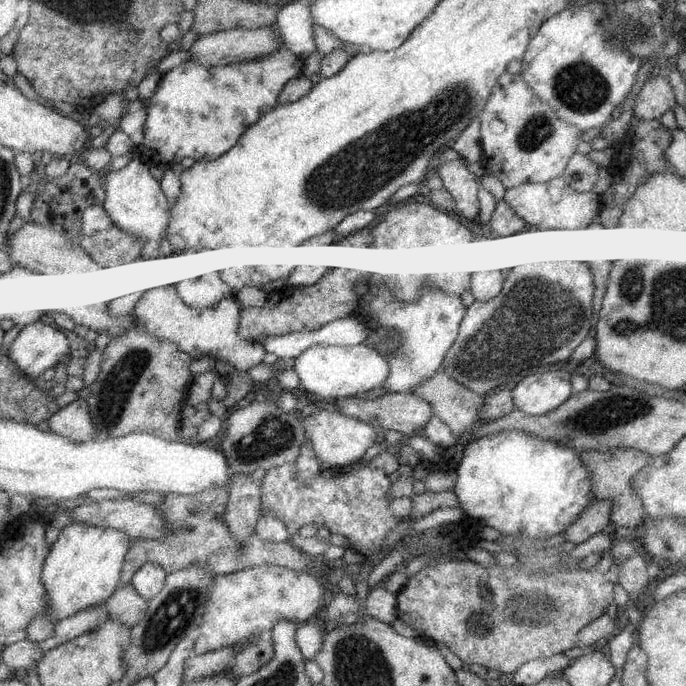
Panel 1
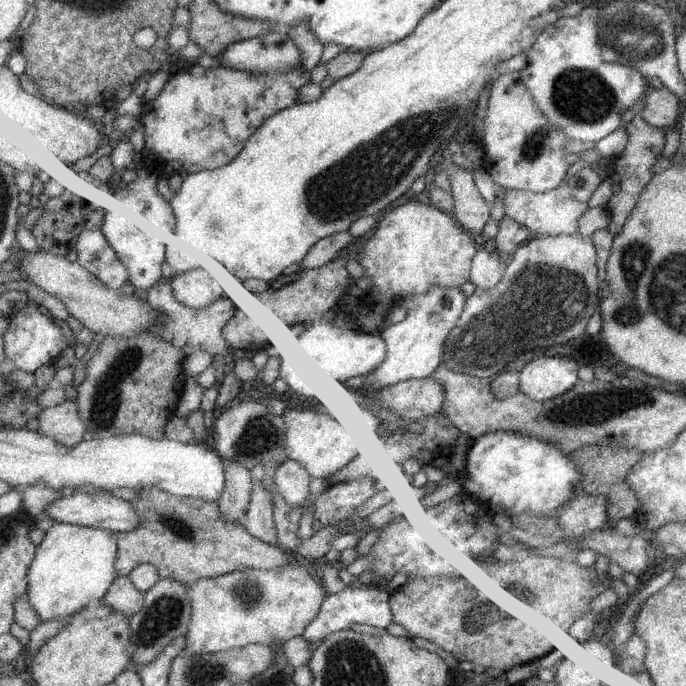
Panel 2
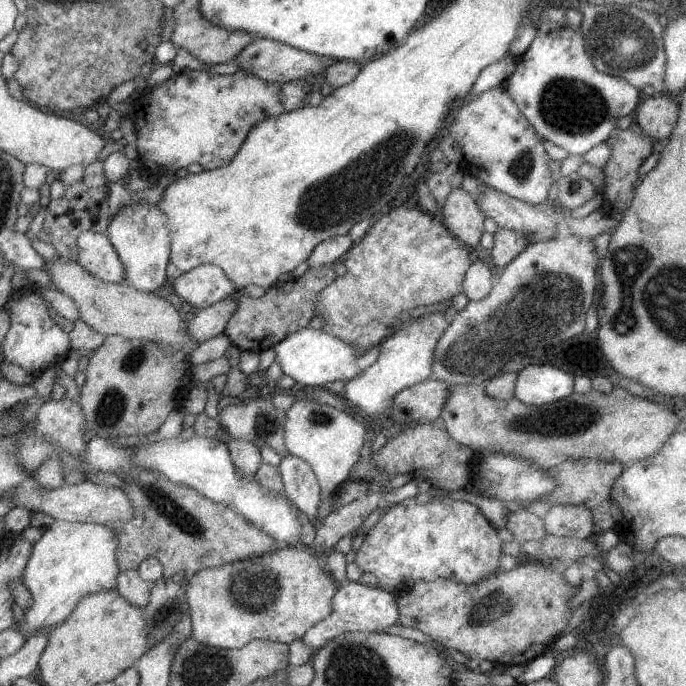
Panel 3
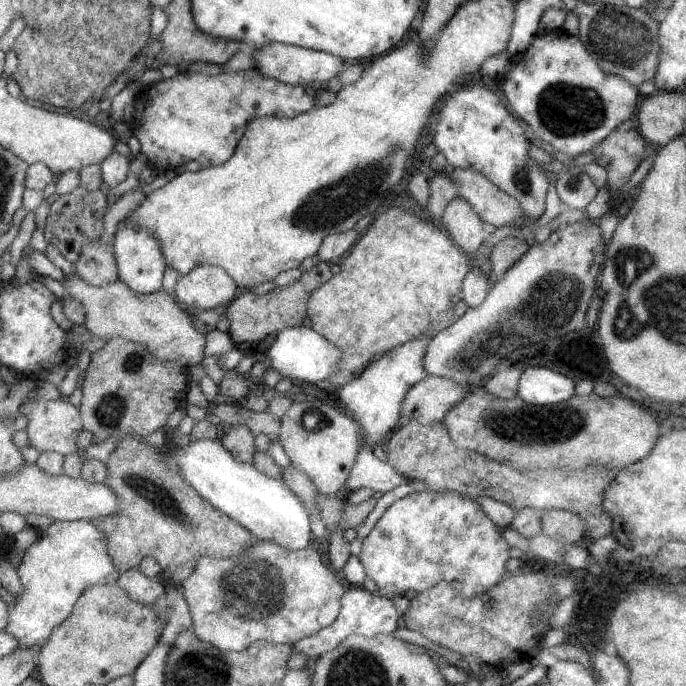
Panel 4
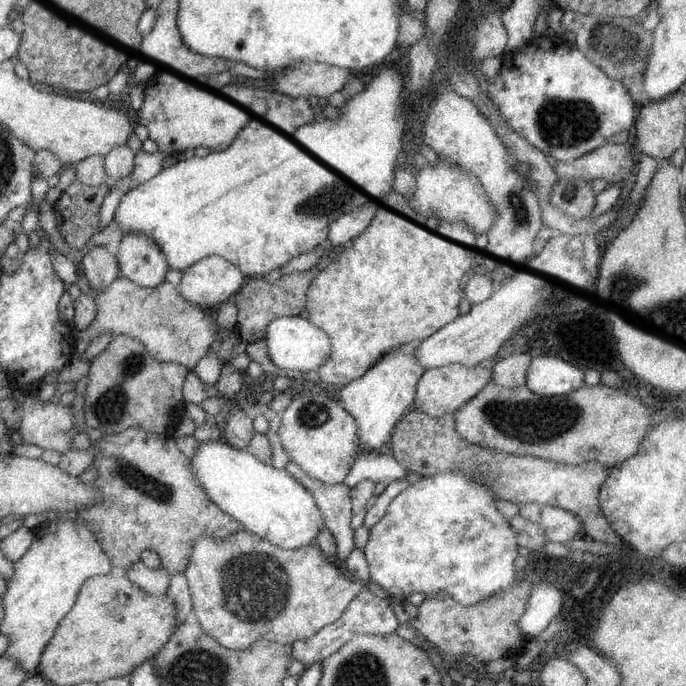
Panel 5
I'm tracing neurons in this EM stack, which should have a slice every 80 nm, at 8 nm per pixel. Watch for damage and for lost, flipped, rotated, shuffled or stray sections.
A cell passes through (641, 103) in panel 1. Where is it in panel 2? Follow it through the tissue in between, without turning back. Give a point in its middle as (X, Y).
(661, 108)

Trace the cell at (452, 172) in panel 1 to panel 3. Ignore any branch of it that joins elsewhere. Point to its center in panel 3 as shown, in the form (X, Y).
(461, 214)

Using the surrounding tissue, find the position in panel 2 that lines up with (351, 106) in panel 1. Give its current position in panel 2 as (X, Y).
(359, 106)

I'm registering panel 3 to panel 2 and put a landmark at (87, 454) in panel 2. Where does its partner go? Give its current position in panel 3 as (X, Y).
(93, 448)

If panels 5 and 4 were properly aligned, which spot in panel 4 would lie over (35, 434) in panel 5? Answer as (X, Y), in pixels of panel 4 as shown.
(34, 436)

